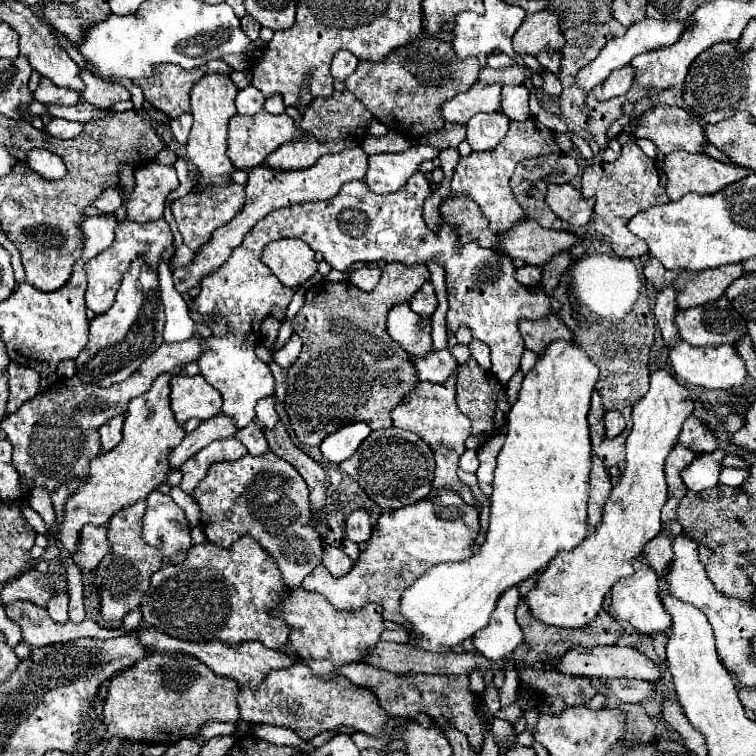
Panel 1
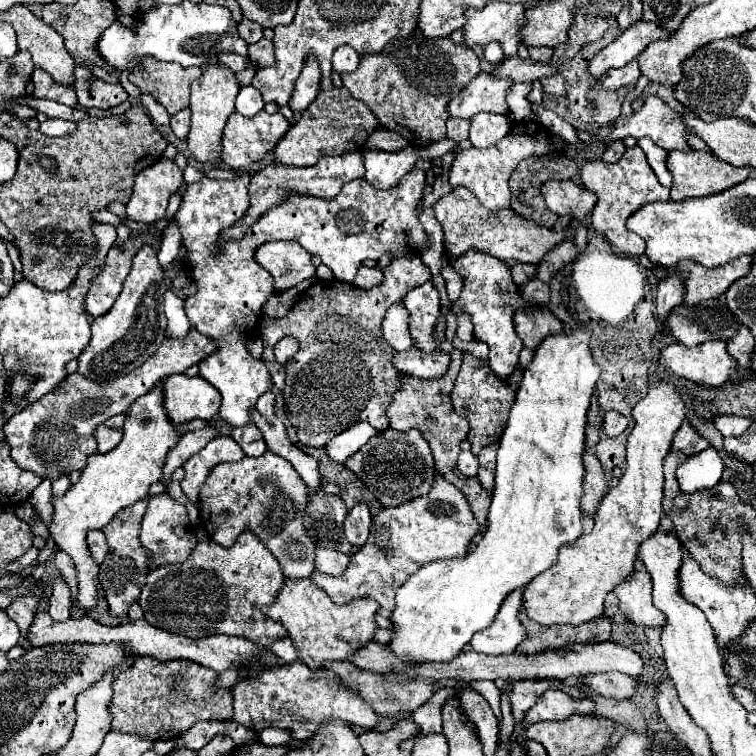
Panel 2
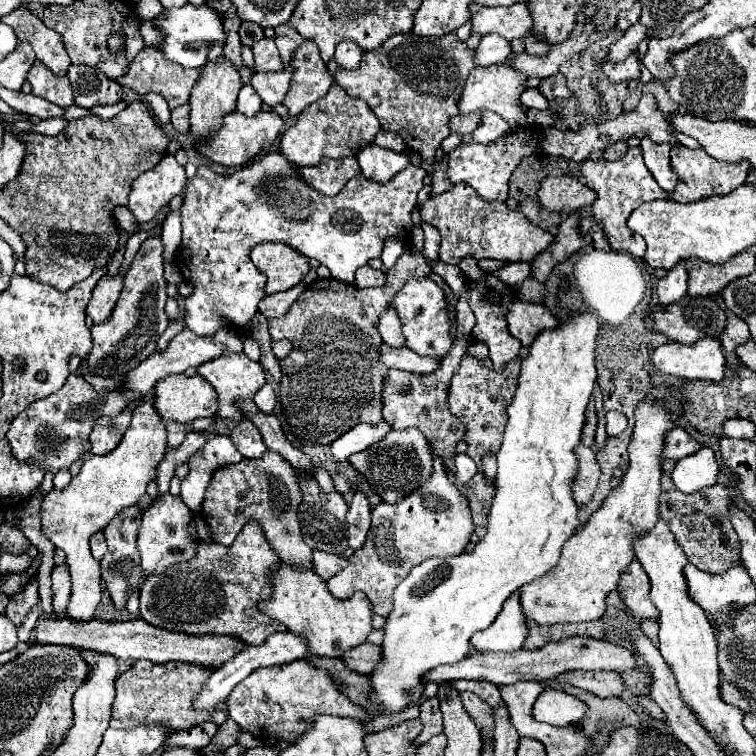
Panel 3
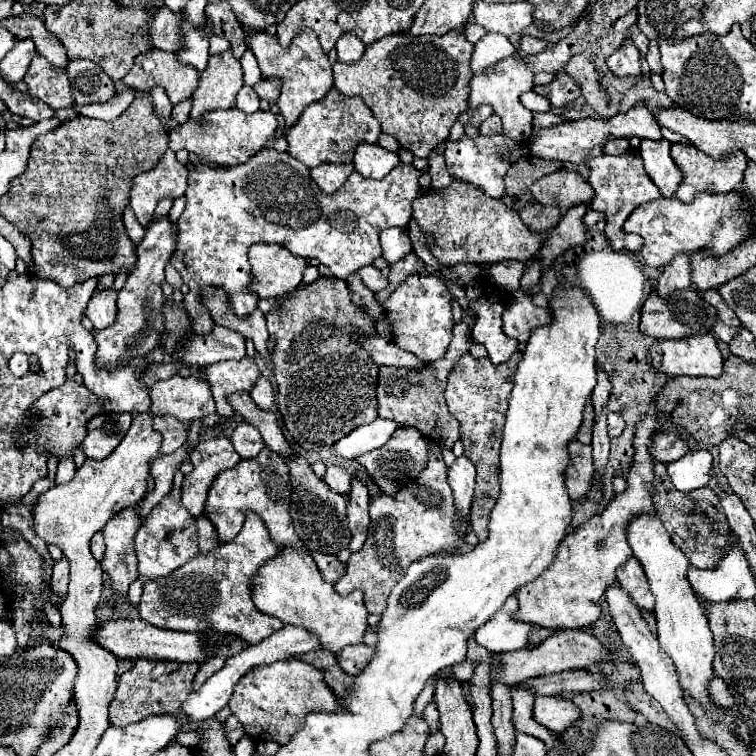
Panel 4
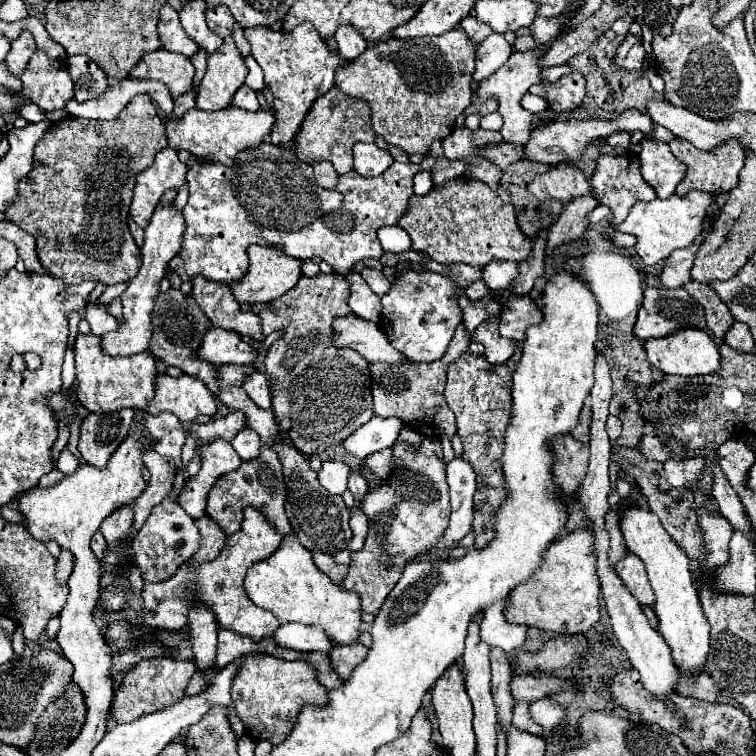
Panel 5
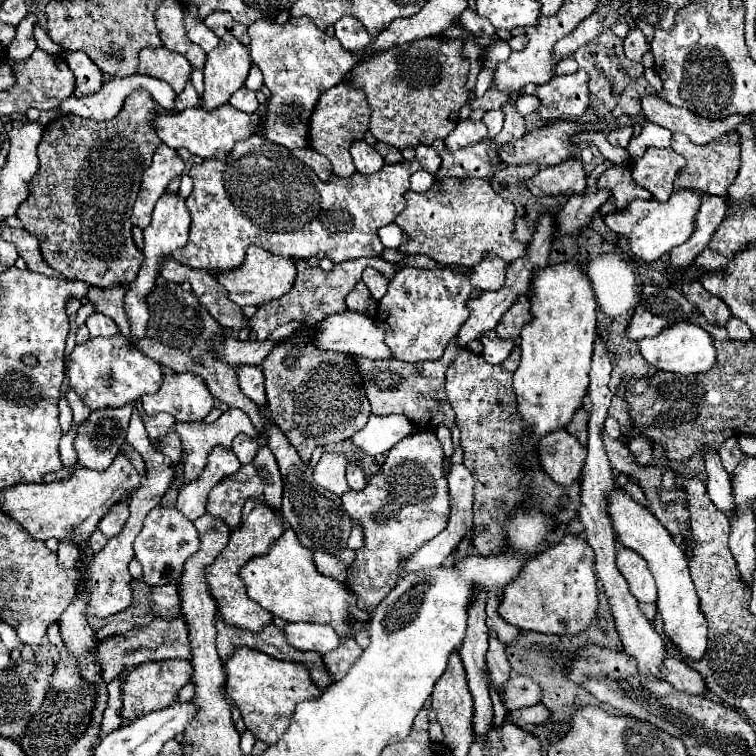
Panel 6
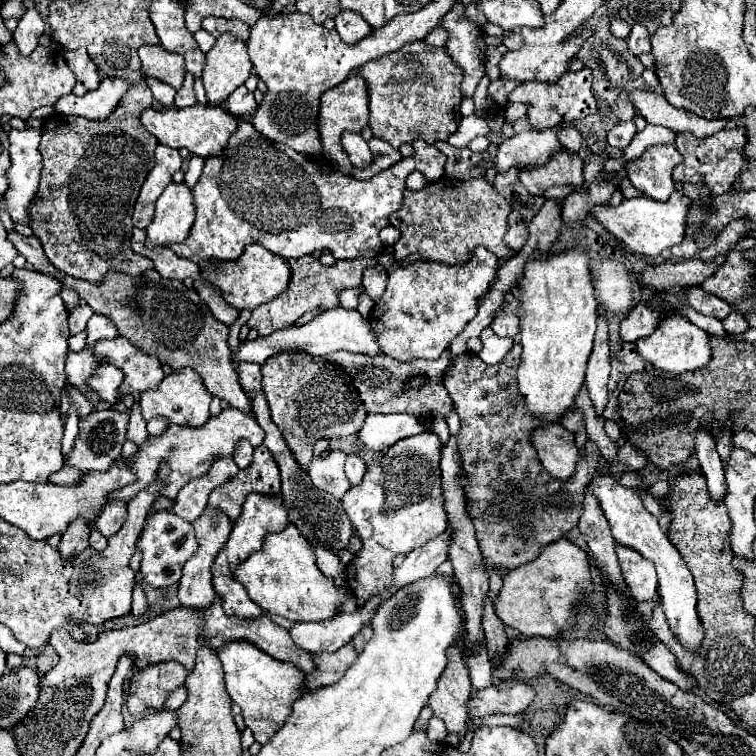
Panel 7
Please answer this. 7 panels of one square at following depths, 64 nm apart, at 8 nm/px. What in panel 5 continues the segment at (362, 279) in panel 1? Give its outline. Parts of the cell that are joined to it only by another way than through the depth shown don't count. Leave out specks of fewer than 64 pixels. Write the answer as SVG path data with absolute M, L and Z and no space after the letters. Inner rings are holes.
M364 268L362 270L362 278L366 280L366 284L372 288L374 294L378 296L384 296L388 290L390 290L390 280L384 276L384 272L380 270L374 270L374 268Z

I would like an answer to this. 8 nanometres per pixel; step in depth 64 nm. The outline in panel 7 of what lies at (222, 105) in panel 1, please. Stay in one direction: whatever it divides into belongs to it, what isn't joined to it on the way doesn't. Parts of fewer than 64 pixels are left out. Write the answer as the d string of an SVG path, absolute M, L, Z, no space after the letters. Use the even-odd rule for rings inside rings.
M222 34L206 54L202 84L208 104L222 104L240 84L252 74L252 62L246 52L246 42L232 34Z

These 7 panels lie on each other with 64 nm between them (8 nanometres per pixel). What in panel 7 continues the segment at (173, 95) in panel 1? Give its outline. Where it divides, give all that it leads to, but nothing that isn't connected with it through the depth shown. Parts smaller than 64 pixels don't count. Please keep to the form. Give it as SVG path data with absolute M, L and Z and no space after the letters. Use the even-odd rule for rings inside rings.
M144 44L138 50L138 56L142 60L142 74L158 78L172 88L180 90L182 80L184 80L184 58L180 54L172 54L164 50L162 46L150 46Z

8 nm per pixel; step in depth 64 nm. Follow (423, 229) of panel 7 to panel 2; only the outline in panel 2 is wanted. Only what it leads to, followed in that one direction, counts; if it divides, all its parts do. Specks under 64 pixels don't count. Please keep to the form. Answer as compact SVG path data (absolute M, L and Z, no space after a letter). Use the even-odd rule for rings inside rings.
M456 186L450 194L440 198L434 204L434 216L442 224L444 252L450 260L460 258L468 250L476 250L482 254L490 254L502 262L538 264L542 256L552 250L552 246L558 246L564 240L564 232L552 232L550 228L542 228L532 220L516 214L514 210L498 210L496 214L484 210L478 198L464 186Z

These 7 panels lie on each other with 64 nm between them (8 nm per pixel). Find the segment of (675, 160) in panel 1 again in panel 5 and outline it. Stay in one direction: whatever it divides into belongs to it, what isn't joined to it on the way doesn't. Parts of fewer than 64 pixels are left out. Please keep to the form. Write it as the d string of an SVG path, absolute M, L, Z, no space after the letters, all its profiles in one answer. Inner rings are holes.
M682 138L670 140L668 146L670 146L672 154L686 164L686 176L676 188L678 196L684 196L690 190L702 190L702 192L710 192L710 194L726 194L728 190L732 190L736 186L738 174L744 168L744 150L736 140L724 142L716 150L710 150L710 152L700 150L696 146L692 146L690 142L684 142Z

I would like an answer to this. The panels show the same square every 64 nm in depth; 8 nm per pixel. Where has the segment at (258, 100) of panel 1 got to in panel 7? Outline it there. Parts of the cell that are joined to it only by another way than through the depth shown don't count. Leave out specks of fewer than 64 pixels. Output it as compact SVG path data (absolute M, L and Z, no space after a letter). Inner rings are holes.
M238 86L234 94L226 98L226 108L236 116L250 116L258 108L258 104L246 86Z

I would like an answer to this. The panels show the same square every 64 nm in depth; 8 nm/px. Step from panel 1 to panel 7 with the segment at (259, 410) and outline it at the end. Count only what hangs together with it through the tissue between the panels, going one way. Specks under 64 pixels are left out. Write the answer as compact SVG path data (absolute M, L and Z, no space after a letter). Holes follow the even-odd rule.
M240 362L238 364L238 376L240 376L240 386L242 386L242 390L246 394L262 390L262 374L260 374L260 366L258 364Z

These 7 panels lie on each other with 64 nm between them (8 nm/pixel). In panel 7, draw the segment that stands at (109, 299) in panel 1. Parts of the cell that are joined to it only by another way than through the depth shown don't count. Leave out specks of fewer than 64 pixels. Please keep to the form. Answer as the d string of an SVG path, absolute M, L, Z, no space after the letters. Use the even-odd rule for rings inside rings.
M94 314L94 316L88 320L88 324L86 324L86 334L88 334L86 344L88 344L88 346L94 346L94 344L100 342L100 340L116 338L116 336L118 336L118 330L116 330L116 326L112 324L112 320L110 320L108 316L98 316L98 314Z

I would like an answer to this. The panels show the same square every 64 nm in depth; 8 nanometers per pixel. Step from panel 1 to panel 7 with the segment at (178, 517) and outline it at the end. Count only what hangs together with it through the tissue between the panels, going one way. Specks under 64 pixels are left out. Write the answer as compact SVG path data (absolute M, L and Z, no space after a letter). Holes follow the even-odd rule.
M162 510L146 518L146 526L138 540L138 548L142 550L140 572L144 580L154 588L168 588L168 586L178 584L186 560L194 556L198 550L198 542L194 538L194 528L190 522L178 518L174 512Z

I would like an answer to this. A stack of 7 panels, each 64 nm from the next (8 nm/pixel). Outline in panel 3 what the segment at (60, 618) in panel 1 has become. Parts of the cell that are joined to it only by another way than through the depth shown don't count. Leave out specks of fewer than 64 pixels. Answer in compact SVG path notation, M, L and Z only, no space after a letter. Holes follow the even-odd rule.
M54 566L52 572L52 592L54 592L54 612L58 618L64 616L64 610L70 600L70 576L68 566Z

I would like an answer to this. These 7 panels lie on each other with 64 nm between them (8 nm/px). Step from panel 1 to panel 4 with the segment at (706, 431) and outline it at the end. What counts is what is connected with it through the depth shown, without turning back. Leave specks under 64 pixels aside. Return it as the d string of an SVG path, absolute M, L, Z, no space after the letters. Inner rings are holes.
M654 432L652 436L652 444L650 444L650 452L652 458L658 462L672 462L678 460L686 454L688 446L684 440L680 440L676 434L664 434L664 432Z

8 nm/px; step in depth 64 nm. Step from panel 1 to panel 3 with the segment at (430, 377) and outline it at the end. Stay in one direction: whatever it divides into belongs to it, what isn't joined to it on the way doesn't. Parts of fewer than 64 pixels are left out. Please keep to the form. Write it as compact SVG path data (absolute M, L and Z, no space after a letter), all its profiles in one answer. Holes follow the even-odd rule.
M380 344L380 362L384 362L388 368L400 368L412 374L430 374L438 368L440 360L436 358L424 358L408 348L392 348L386 344Z

